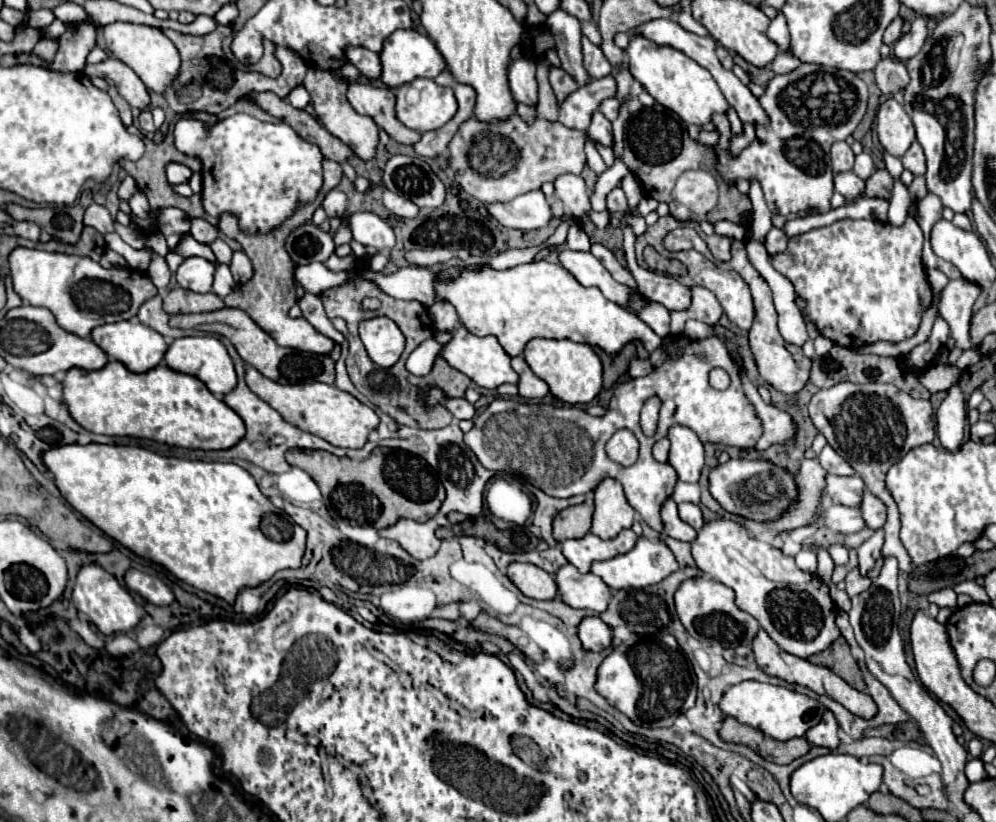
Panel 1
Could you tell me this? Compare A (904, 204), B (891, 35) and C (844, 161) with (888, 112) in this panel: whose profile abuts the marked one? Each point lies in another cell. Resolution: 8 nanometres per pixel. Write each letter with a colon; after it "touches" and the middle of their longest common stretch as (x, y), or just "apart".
A: apart
B: apart
C: apart

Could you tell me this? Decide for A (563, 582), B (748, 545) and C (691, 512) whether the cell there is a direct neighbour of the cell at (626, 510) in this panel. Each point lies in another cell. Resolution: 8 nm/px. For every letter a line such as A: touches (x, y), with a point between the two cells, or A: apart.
A: apart
B: apart
C: apart

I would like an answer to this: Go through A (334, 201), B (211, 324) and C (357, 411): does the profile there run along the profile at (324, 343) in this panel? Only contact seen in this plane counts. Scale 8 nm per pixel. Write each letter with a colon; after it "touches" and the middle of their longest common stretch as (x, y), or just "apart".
A: touches (325, 194)
B: touches (256, 323)
C: apart

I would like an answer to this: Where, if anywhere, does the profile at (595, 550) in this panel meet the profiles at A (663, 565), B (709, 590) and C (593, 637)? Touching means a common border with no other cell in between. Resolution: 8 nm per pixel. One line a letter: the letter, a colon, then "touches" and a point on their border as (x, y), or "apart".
A: touches (615, 556)
B: apart
C: apart

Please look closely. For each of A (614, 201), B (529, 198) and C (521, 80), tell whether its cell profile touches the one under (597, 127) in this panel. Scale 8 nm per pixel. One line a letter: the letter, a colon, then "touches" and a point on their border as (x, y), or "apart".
A: apart
B: apart
C: apart

